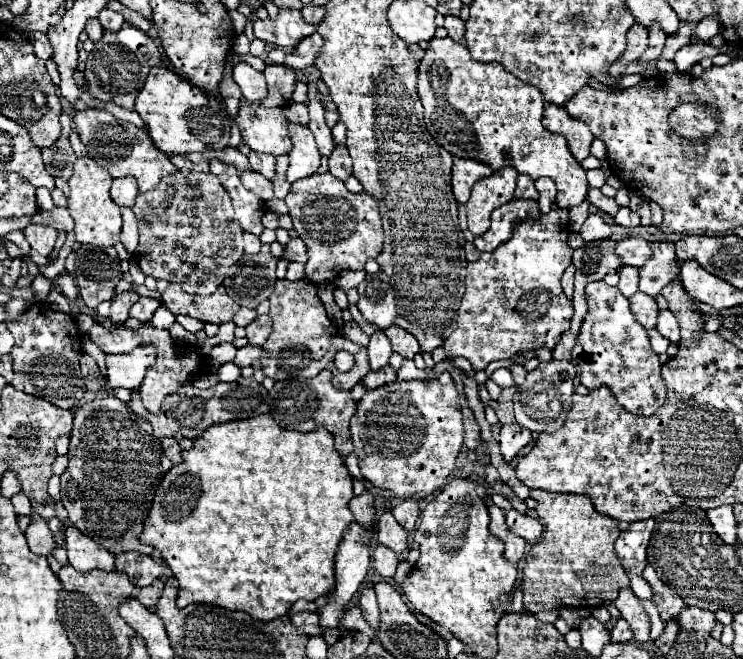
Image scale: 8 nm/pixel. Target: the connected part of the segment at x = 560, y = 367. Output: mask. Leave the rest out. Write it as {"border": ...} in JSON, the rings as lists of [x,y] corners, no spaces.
{"border":[[[551,360],[551,362],[541,362],[537,370],[529,372],[525,382],[517,388],[513,394],[513,410],[515,410],[515,422],[531,432],[555,432],[559,430],[567,414],[571,410],[571,396],[575,394],[573,388],[573,378],[577,374],[577,368],[573,362],[567,360]]]}

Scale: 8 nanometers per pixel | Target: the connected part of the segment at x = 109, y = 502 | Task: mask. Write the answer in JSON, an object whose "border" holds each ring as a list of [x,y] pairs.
{"border":[[[83,404],[73,414],[73,430],[69,434],[69,464],[65,474],[61,476],[61,502],[69,512],[69,520],[75,528],[79,528],[85,536],[97,540],[111,554],[121,554],[127,550],[151,554],[153,548],[141,544],[139,534],[143,530],[143,522],[151,508],[151,500],[155,490],[159,488],[161,478],[173,466],[171,460],[161,452],[159,440],[153,438],[151,424],[133,414],[129,408],[99,408],[99,404]]]}

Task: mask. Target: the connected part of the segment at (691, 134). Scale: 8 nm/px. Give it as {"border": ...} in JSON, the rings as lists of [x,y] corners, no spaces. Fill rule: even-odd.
{"border":[[[681,104],[669,116],[671,128],[689,140],[703,140],[711,136],[717,128],[715,108],[705,108],[701,104]]]}

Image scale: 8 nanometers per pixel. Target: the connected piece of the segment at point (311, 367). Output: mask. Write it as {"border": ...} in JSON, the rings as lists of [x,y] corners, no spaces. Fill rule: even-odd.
{"border":[[[277,280],[273,294],[269,296],[271,310],[269,318],[273,322],[273,332],[267,338],[263,346],[263,356],[261,356],[261,366],[265,376],[271,376],[273,380],[287,380],[293,376],[301,378],[313,378],[319,370],[331,370],[333,372],[333,384],[335,388],[351,390],[361,378],[369,372],[369,360],[367,356],[357,354],[355,356],[355,366],[349,372],[339,372],[333,364],[333,356],[339,350],[345,350],[347,340],[339,334],[339,330],[333,326],[329,320],[325,306],[317,298],[317,288],[315,284],[307,280]],[[275,364],[277,364],[277,376],[275,376]]]}

